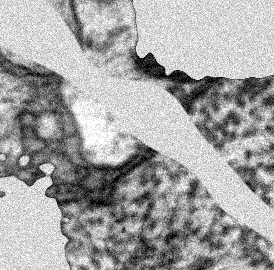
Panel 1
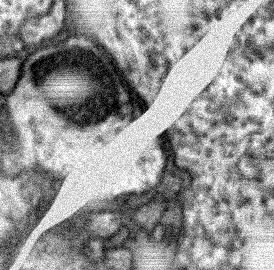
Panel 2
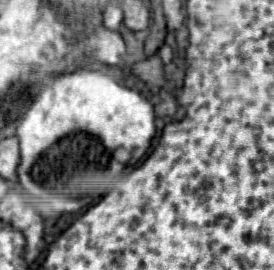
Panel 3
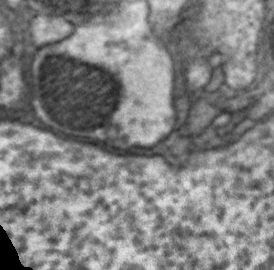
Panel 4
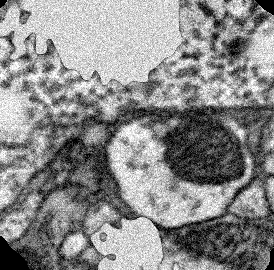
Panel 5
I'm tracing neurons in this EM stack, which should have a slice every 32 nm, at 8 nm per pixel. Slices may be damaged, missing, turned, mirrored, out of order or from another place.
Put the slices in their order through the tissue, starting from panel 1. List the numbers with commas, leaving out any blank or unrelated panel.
1, 4, 2, 3, 5

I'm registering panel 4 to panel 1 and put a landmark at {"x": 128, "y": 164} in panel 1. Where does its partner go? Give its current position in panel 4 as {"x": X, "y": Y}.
{"x": 143, "y": 148}

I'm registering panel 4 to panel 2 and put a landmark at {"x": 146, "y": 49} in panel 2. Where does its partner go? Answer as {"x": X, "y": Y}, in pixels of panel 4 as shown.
{"x": 72, "y": 176}

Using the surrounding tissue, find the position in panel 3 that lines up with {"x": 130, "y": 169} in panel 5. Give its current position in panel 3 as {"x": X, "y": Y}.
{"x": 119, "y": 105}

